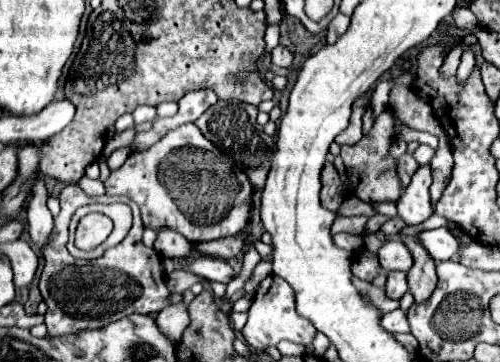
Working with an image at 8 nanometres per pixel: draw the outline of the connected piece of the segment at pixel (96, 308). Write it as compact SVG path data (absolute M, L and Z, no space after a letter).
M67 184L57 196L61 202L61 212L55 218L53 234L43 248L45 268L39 278L39 290L43 300L47 302L45 324L51 336L71 334L79 330L91 330L107 326L109 322L121 320L133 312L157 314L171 304L169 290L165 286L165 274L161 266L161 256L155 248L147 248L141 242L143 222L139 208L135 208L135 224L123 242L115 248L105 250L105 254L97 260L77 260L65 248L67 244L67 226L75 208L93 202L77 184Z

